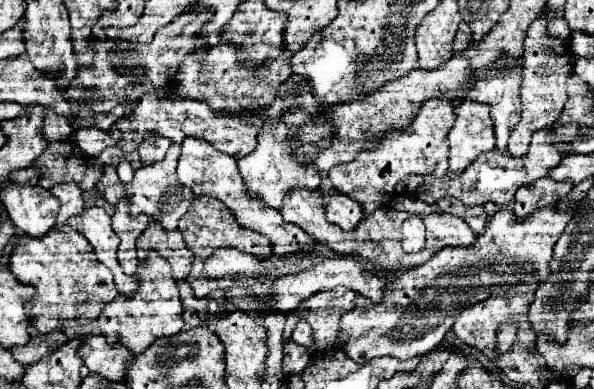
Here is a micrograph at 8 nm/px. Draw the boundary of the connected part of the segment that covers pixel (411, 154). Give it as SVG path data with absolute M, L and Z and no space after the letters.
M430 98L426 100L412 122L398 130L392 128L378 140L378 146L370 150L362 150L356 154L352 162L344 162L332 167L328 176L332 186L348 194L358 201L364 212L370 214L376 208L384 208L392 202L396 194L396 184L410 174L432 174L442 178L448 170L448 130L456 120L456 106L464 100L450 100L450 98Z

